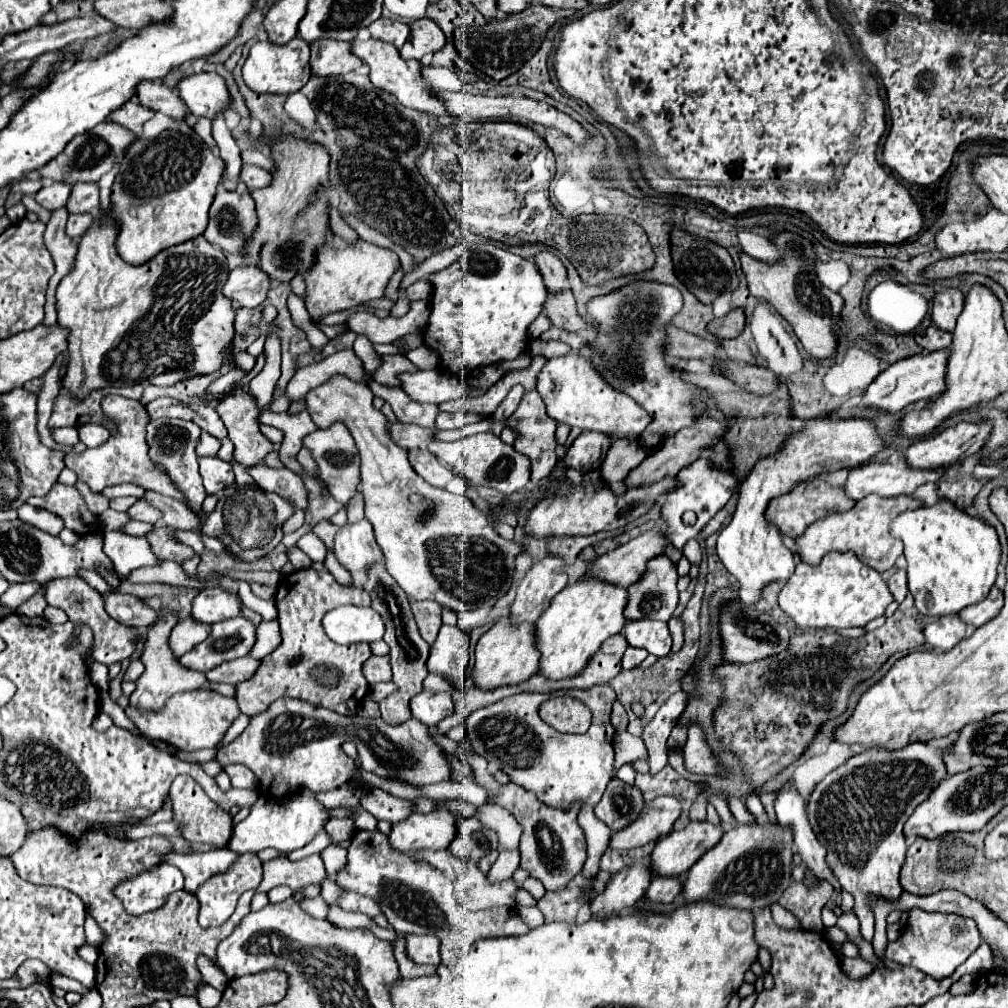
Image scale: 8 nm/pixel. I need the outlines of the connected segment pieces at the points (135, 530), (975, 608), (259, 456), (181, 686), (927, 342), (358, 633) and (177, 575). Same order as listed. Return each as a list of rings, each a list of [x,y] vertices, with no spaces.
[[[129,521],[129,523],[125,523],[119,531],[121,533],[129,533],[129,535],[145,535],[145,533],[149,533],[153,527],[151,525],[147,525],[147,523],[141,523],[141,521]]]
[[[993,587],[983,601],[965,607],[957,615],[969,629],[977,629],[977,627],[989,623],[991,619],[995,619],[995,615],[1001,611],[1001,607],[1003,607],[1003,593],[997,587]]]
[[[237,385],[233,387],[233,391],[227,391],[221,399],[216,408],[221,421],[225,423],[227,431],[229,431],[229,439],[233,441],[235,445],[235,461],[243,463],[243,465],[259,465],[263,463],[263,457],[273,451],[273,445],[269,439],[265,439],[259,431],[260,423],[258,421],[258,415],[261,409],[257,407],[257,401],[253,399],[253,395],[249,393],[249,387],[247,385]]]
[[[171,613],[167,617],[159,617],[157,623],[149,629],[147,643],[145,643],[145,653],[141,657],[141,661],[145,663],[145,671],[137,679],[137,689],[129,697],[129,705],[131,707],[135,707],[135,709],[143,707],[143,711],[161,711],[165,707],[167,699],[173,697],[175,693],[195,691],[195,689],[201,689],[205,685],[205,675],[181,667],[179,661],[173,657],[173,653],[169,649],[167,639],[169,639],[169,633],[171,633],[171,629],[175,625],[177,625],[177,615]]]
[[[933,323],[927,327],[927,331],[923,335],[915,335],[915,341],[927,349],[927,351],[939,351],[939,349],[947,349],[951,345],[953,335],[949,331],[937,329]]]
[[[343,605],[343,607],[335,607],[331,609],[325,617],[323,617],[323,629],[329,635],[331,641],[341,643],[341,645],[349,645],[349,643],[373,643],[379,641],[383,637],[383,619],[381,615],[373,609],[373,607],[357,607],[357,605]]]
[[[157,561],[155,565],[149,565],[149,567],[141,567],[141,569],[135,569],[131,571],[125,581],[129,583],[171,583],[171,585],[179,585],[179,587],[197,587],[201,589],[201,581],[195,577],[195,579],[189,579],[181,565],[173,563],[173,561]]]

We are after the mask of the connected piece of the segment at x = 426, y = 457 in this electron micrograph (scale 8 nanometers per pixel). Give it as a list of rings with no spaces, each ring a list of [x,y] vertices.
[[[415,449],[415,451],[409,451],[409,461],[413,463],[413,469],[425,479],[429,481],[431,485],[435,487],[445,487],[455,475],[439,463],[439,459],[429,453],[427,449]]]

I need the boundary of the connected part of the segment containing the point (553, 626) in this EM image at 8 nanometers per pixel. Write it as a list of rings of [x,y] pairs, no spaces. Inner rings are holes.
[[[585,579],[567,585],[553,597],[549,609],[535,623],[535,649],[539,651],[539,673],[551,681],[577,677],[593,655],[601,649],[601,643],[621,631],[625,623],[623,607],[627,589],[607,585],[603,581]]]

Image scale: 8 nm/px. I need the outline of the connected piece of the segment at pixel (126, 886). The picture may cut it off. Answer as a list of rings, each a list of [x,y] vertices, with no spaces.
[[[161,863],[135,877],[123,879],[114,889],[123,907],[131,915],[141,915],[163,905],[165,897],[183,889],[183,875],[175,865]]]

